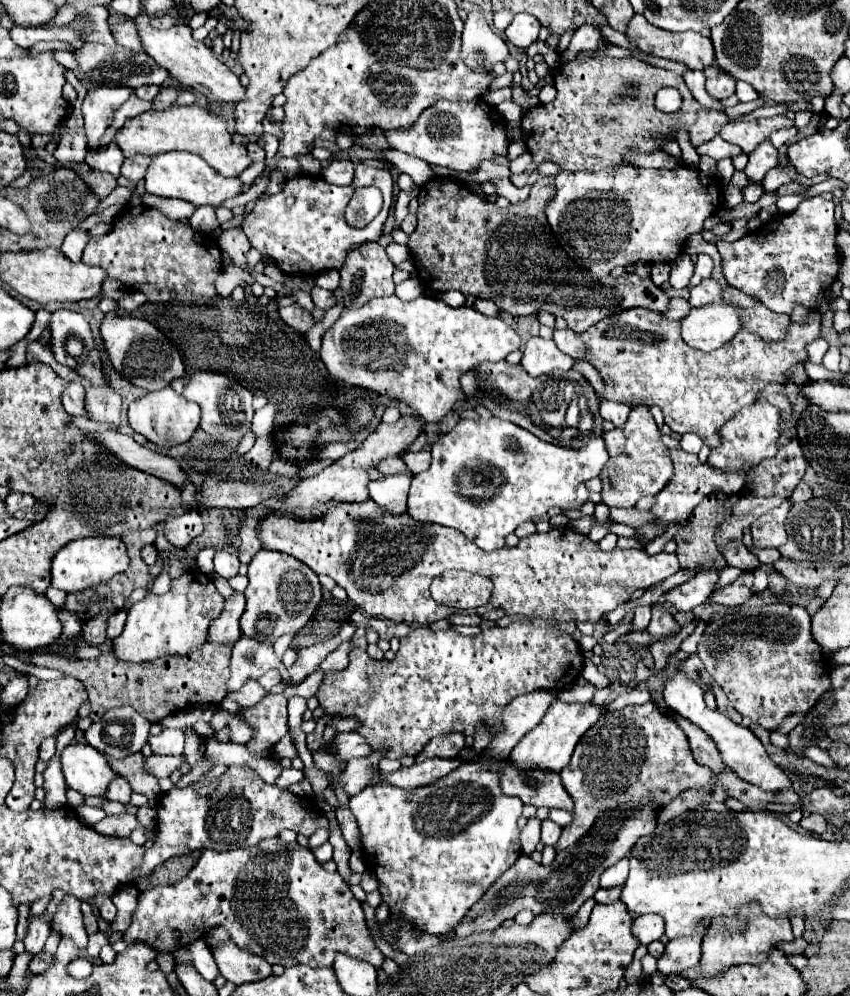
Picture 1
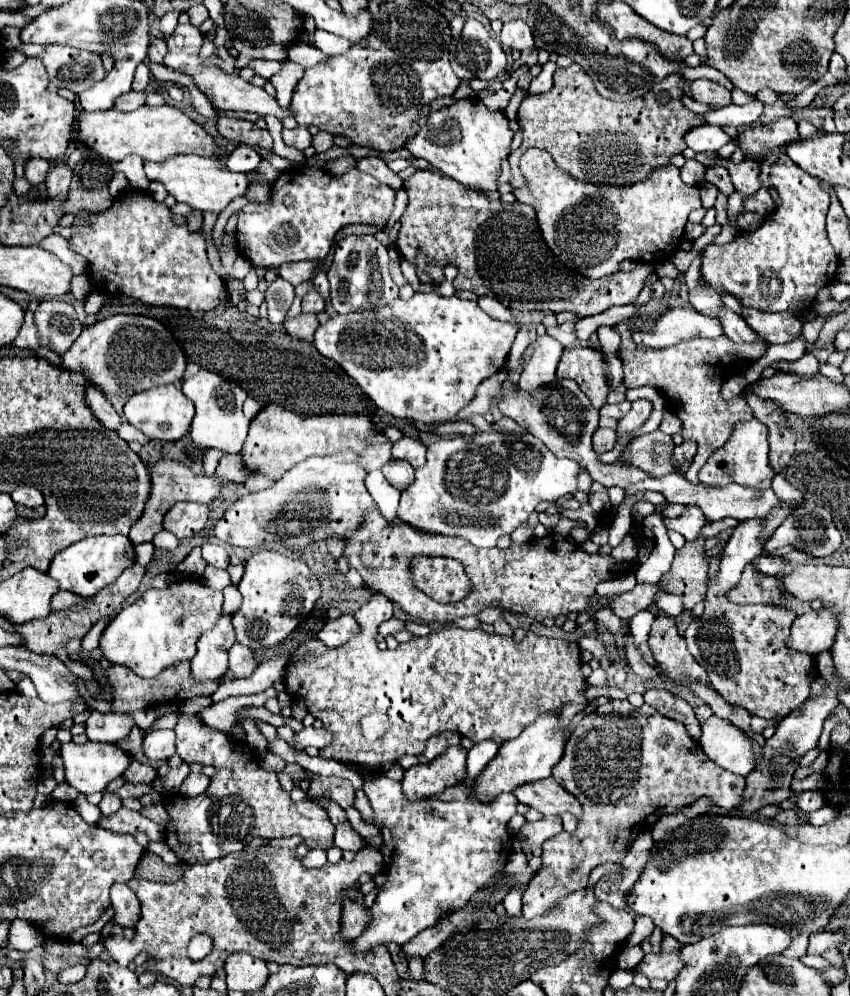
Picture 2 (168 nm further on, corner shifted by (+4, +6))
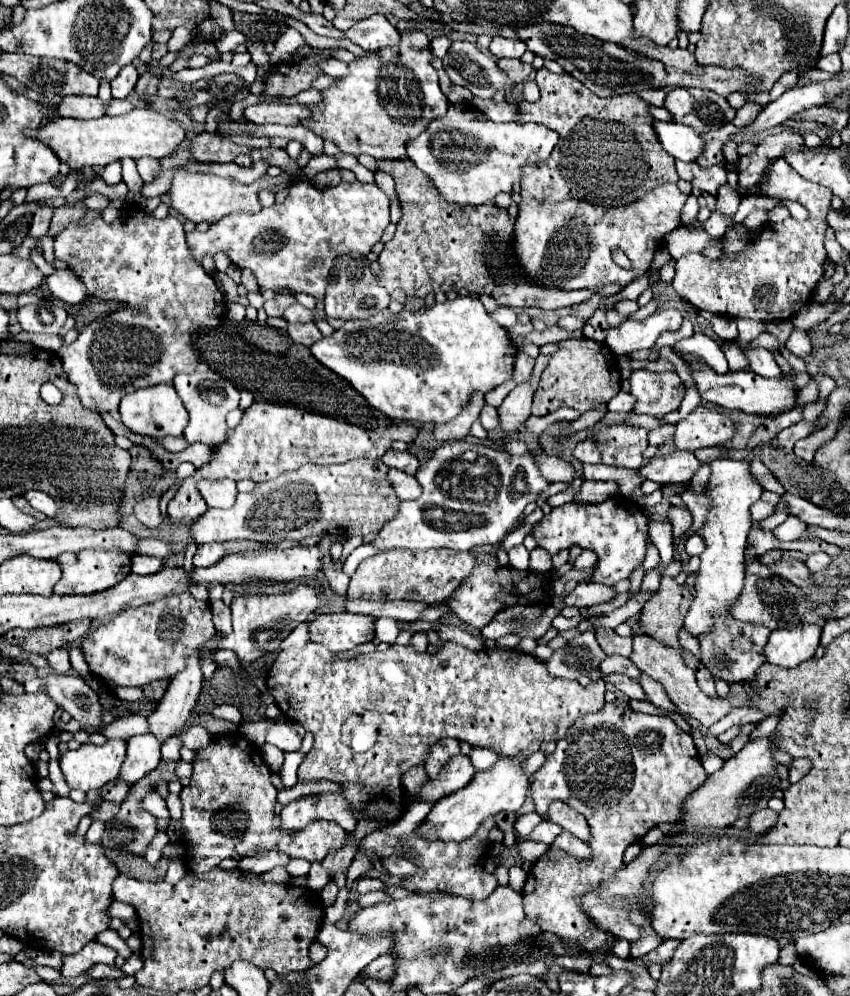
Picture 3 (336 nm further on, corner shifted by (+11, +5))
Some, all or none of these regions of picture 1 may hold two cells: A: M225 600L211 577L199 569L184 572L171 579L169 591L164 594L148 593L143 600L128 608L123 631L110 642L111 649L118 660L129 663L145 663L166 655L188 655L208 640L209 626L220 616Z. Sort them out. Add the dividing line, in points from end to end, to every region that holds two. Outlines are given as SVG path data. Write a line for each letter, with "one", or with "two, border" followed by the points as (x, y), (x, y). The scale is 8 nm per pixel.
A: one

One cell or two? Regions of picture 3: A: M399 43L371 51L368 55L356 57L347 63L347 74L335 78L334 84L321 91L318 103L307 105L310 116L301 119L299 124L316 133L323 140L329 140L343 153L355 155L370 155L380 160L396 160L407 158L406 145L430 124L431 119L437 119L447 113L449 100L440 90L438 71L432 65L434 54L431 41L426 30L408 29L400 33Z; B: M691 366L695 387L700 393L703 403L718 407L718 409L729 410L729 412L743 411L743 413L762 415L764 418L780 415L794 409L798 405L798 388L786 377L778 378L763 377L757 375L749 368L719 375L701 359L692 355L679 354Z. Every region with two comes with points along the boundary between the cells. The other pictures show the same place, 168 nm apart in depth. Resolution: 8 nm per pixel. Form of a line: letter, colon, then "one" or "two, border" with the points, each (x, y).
A: one
B: one

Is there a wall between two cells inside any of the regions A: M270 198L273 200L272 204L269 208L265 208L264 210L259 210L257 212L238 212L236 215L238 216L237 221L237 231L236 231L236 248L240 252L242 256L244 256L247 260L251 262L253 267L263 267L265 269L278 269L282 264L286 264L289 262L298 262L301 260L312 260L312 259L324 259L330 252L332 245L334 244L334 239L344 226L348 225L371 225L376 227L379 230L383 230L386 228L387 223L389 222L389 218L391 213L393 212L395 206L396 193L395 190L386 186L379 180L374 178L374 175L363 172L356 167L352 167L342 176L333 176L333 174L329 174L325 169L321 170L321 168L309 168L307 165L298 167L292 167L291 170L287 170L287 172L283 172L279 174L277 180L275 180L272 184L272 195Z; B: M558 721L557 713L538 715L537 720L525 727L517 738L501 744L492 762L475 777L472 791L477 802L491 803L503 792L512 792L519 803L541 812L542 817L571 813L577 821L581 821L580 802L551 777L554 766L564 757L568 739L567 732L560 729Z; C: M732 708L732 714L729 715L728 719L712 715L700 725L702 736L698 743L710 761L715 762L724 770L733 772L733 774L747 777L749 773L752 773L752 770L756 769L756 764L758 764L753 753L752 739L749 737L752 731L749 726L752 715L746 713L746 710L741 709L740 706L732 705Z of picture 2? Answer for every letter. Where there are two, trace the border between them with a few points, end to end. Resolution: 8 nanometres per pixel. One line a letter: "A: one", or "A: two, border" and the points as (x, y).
A: one
B: two, border (550, 777), (524, 783), (514, 792)
C: two, border (727, 721), (735, 724), (748, 736)

